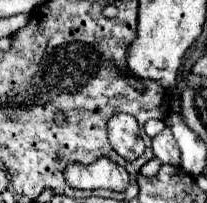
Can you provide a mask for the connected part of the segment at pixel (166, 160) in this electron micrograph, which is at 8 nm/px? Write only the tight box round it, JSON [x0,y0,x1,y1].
[153,116,181,166]

